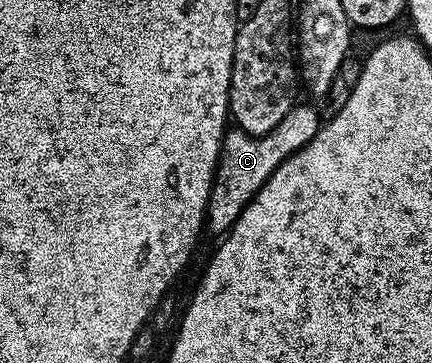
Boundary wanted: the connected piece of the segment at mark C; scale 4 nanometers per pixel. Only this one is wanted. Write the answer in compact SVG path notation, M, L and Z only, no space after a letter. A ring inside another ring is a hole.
M298 103L270 133L261 137L252 137L242 129L233 127L228 130L221 144L219 159L217 160L217 174L213 177L213 186L209 202L205 208L208 232L224 235L229 228L239 219L239 215L251 203L251 199L271 179L271 175L291 155L295 155L321 129L322 116L316 108Z

